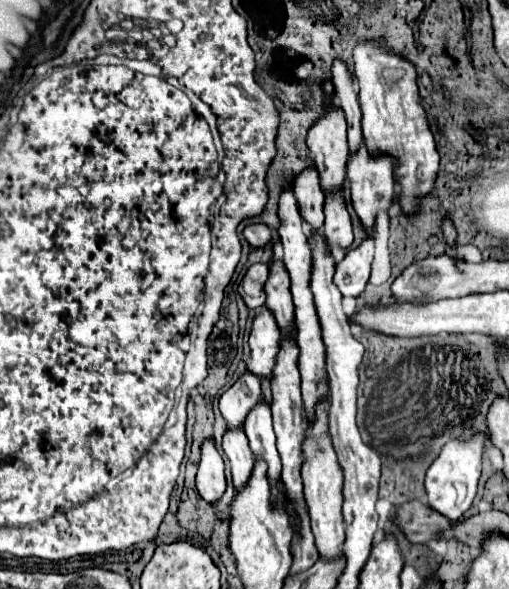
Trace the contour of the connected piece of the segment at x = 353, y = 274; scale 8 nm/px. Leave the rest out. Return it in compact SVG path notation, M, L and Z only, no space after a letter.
M374 239L362 241L360 247L346 253L346 257L336 265L334 285L344 297L358 297L370 277L370 265L374 259Z

